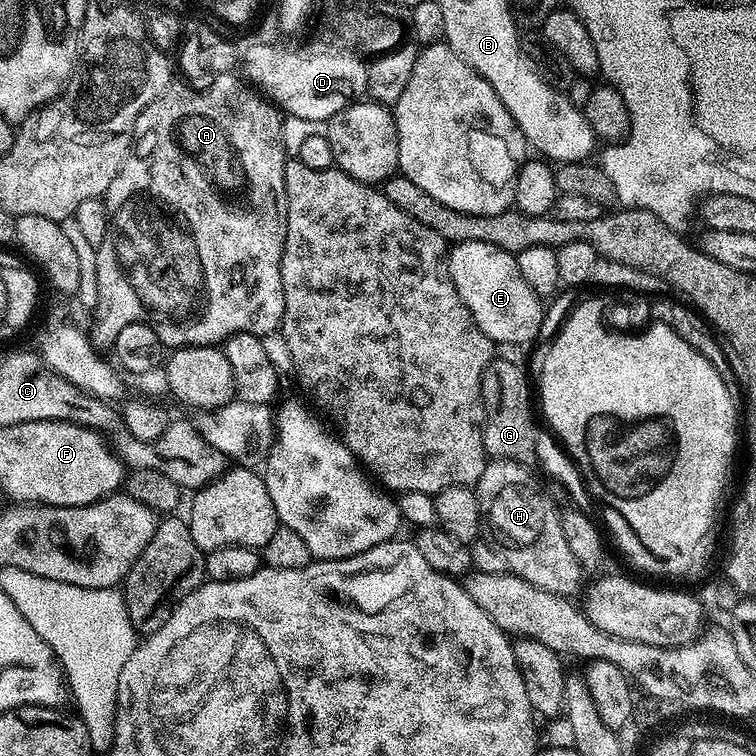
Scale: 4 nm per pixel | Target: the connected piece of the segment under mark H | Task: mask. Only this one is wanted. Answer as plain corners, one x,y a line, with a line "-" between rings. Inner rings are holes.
489,459
488,465
476,479
474,491
480,503
483,523
487,525
486,532
492,535
490,543
498,550
498,554
502,554
502,558
506,558
506,566
511,575
521,576
526,582
550,594
575,597
575,592
580,588
582,571
578,559
567,545
566,535
562,530
561,509
556,509
555,502
544,493
543,486
528,472
531,471
525,465
515,464
509,460

